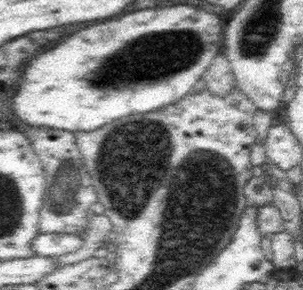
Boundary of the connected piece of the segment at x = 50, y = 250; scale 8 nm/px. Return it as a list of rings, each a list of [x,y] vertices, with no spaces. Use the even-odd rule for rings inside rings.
[[[38,233],[31,243],[31,253],[37,256],[58,258],[77,251],[84,241],[80,235],[69,233]]]

